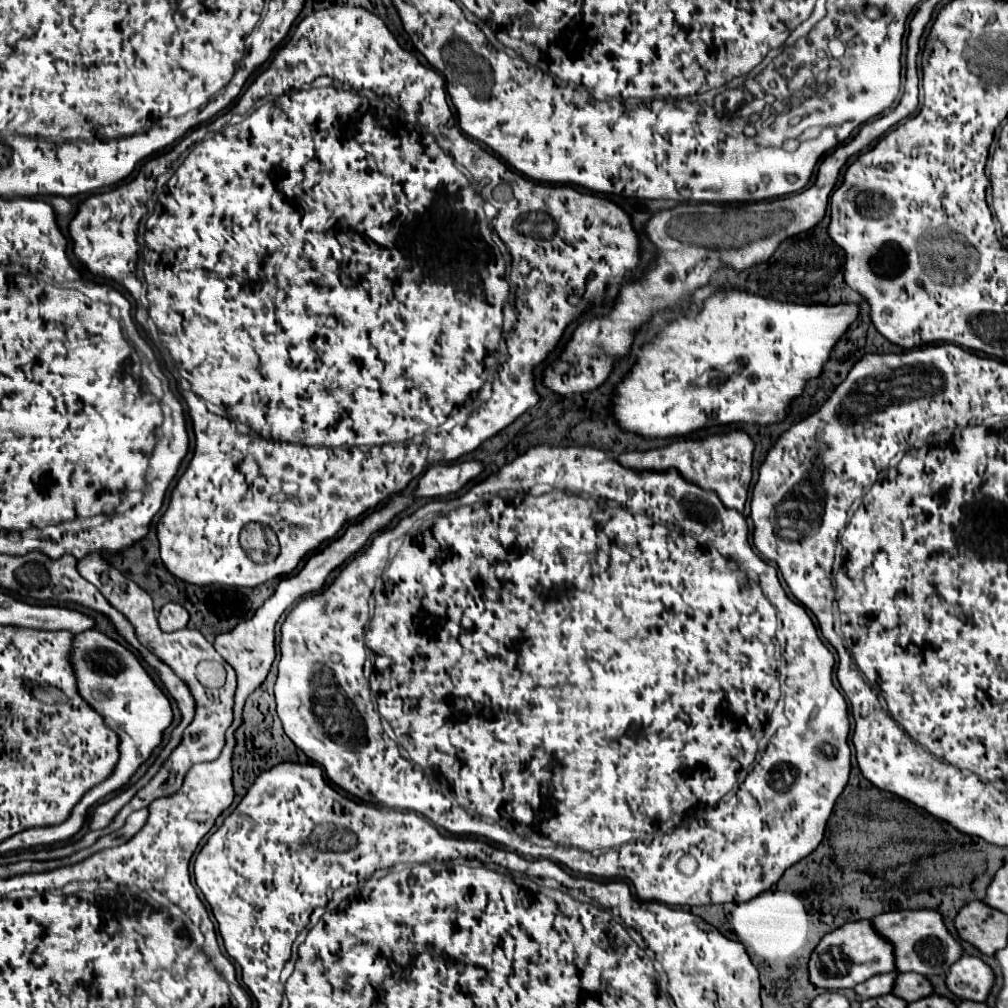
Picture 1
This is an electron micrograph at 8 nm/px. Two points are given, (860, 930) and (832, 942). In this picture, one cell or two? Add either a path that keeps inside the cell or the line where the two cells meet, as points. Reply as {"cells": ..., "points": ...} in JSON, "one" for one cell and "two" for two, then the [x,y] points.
{"cells":"one","points":[[846,935]]}

